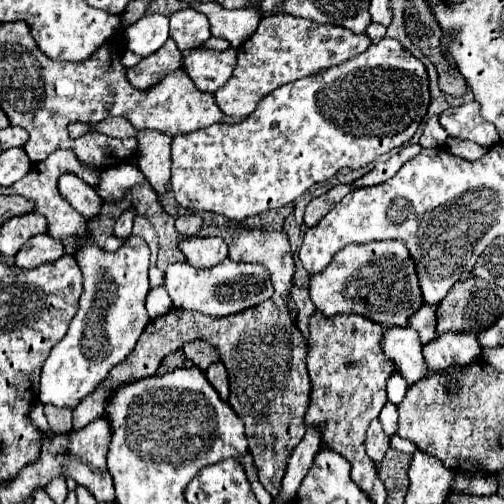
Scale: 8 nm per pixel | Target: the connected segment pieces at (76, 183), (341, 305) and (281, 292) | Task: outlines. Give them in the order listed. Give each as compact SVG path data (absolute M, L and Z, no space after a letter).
M66 174L60 178L60 192L70 202L70 206L82 214L86 220L92 220L98 216L98 210L102 206L102 198L96 194L94 188L84 184L80 178L74 178L74 174Z
M400 240L348 244L324 272L312 276L310 298L324 316L362 314L384 328L408 326L410 316L424 304L416 264Z
M240 228L234 232L228 250L228 258L232 260L252 260L270 268L274 284L272 298L262 302L258 308L250 308L246 312L226 318L210 318L184 308L172 308L168 314L154 318L142 332L134 352L112 370L108 380L98 386L98 392L94 392L94 396L88 396L88 400L82 400L82 404L78 404L78 408L74 410L74 428L80 430L102 414L110 390L128 384L130 380L156 374L160 362L168 354L182 348L182 344L192 340L206 340L214 348L218 348L222 362L226 366L230 378L232 410L244 420L244 434L248 438L248 448L258 466L260 484L272 496L276 496L282 476L286 472L288 458L294 446L298 446L298 442L306 434L306 428L302 428L302 416L306 412L306 400L310 400L310 378L306 370L306 338L298 330L286 306L296 268L288 236L282 230L262 232Z

